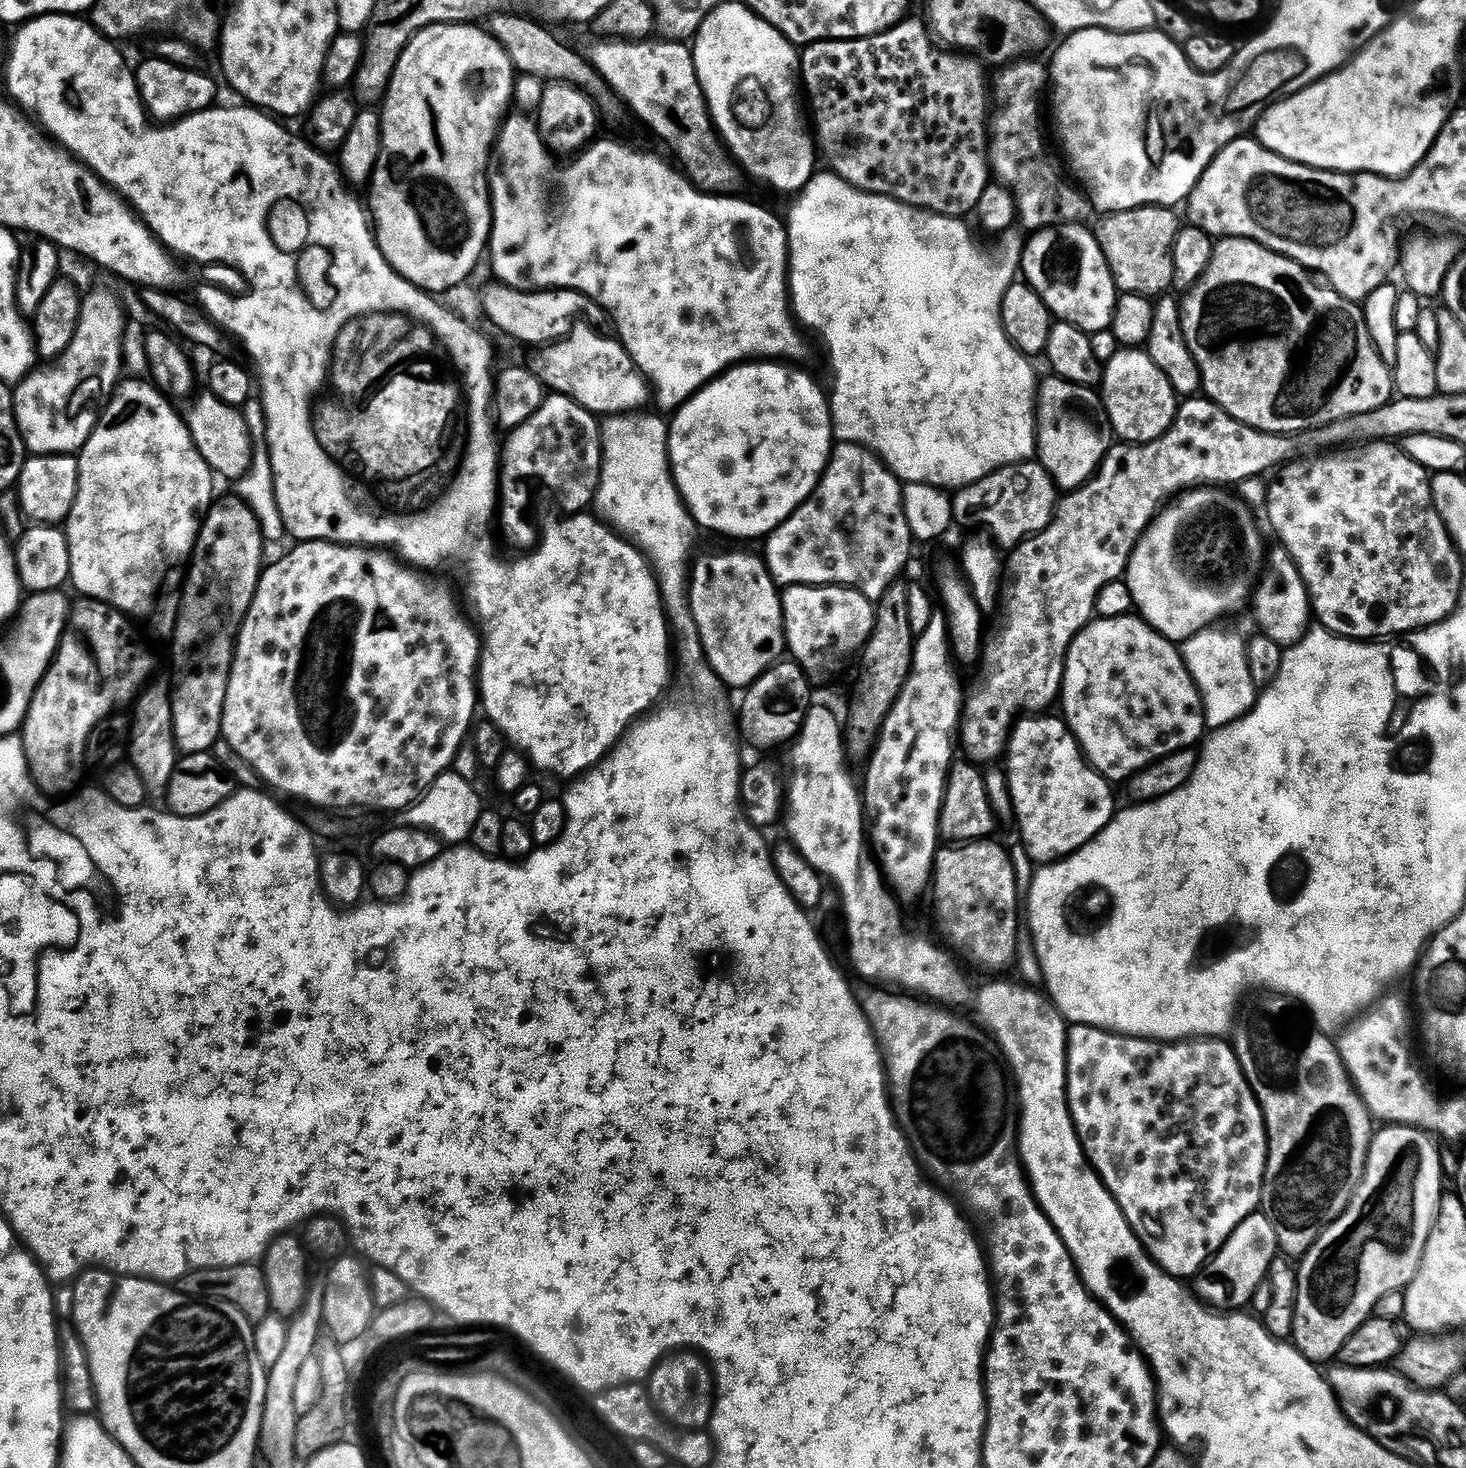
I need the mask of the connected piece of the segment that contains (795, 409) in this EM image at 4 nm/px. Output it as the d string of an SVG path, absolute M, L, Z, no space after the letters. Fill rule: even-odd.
M745 362L737 364L735 368L729 368L721 376L717 376L711 384L704 385L696 395L692 396L685 404L675 409L668 425L668 461L672 464L672 477L676 479L676 488L680 492L680 497L684 499L684 504L691 512L693 520L701 529L709 528L712 532L717 532L720 536L733 536L736 540L756 540L766 538L802 502L806 502L812 497L812 491L818 486L822 474L828 465L828 459L832 456L834 447L834 437L832 435L832 409L829 397L807 376L804 372L799 372L796 368L787 368L784 362Z

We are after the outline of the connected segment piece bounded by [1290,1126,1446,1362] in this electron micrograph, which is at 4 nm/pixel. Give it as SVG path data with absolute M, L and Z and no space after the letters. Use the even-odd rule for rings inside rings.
M1384 1126L1373 1135L1364 1163L1364 1174L1344 1212L1321 1231L1298 1264L1298 1298L1291 1343L1307 1360L1335 1361L1342 1346L1358 1326L1372 1319L1378 1302L1386 1294L1403 1292L1418 1274L1430 1230L1438 1218L1440 1199L1446 1195L1444 1168L1440 1165L1437 1141L1419 1128Z

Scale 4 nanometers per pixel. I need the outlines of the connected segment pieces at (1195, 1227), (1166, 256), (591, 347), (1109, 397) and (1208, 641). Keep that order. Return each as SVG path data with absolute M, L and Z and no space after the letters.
M1073 1024L1068 1029L1068 1109L1072 1115L1072 1121L1076 1127L1076 1133L1080 1139L1080 1144L1084 1148L1084 1155L1088 1157L1089 1165L1100 1175L1100 1180L1110 1190L1110 1194L1118 1202L1126 1222L1134 1230L1134 1234L1140 1243L1144 1245L1148 1255L1160 1265L1164 1271L1177 1278L1195 1278L1200 1275L1205 1264L1215 1256L1216 1251L1228 1241L1230 1234L1238 1230L1238 1226L1247 1216L1252 1215L1260 1206L1262 1198L1262 1186L1264 1185L1264 1175L1266 1174L1266 1158L1268 1157L1268 1135L1266 1134L1266 1122L1264 1121L1264 1111L1258 1102L1256 1095L1252 1093L1252 1087L1249 1086L1248 1080L1244 1077L1244 1072L1240 1068L1240 1063L1233 1051L1231 1043L1224 1038L1185 1038L1175 1042L1161 1042L1159 1040L1143 1040L1140 1036L1118 1036L1114 1032L1108 1032L1104 1028L1092 1028L1089 1024Z
M1149 206L1103 217L1104 225L1095 229L1096 240L1106 254L1106 262L1121 293L1160 298L1172 288L1174 242L1182 227L1182 220L1176 214L1170 208Z
M577 322L572 325L570 334L555 344L544 346L539 349L534 363L536 376L541 380L549 393L557 396L565 396L578 406L582 406L588 412L600 418L609 416L623 416L625 414L636 414L641 411L644 403L650 400L650 385L644 376L636 369L636 364L630 358L619 339L611 335L599 336L588 324Z
M1125 347L1104 364L1102 399L1113 433L1126 444L1149 444L1172 429L1178 395L1170 378L1154 364L1147 351Z
M1209 626L1183 641L1184 664L1200 691L1204 703L1204 727L1208 730L1225 728L1240 720L1256 704L1258 687L1247 665L1246 640L1232 632Z

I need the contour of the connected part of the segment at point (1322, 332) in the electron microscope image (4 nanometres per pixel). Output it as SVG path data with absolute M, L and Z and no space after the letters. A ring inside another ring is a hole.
M1233 236L1220 238L1213 243L1210 266L1199 282L1189 289L1183 297L1180 308L1180 326L1184 332L1188 352L1200 371L1202 392L1207 399L1212 400L1226 414L1233 416L1238 422L1256 428L1259 432L1272 432L1275 436L1292 436L1296 432L1311 433L1318 428L1325 428L1347 416L1370 414L1394 399L1394 385L1389 361L1383 360L1382 352L1371 340L1370 330L1364 321L1364 310L1359 303L1342 298L1333 288L1323 283L1315 284L1307 268L1298 262L1286 258L1280 252L1270 250L1253 240L1239 240Z

